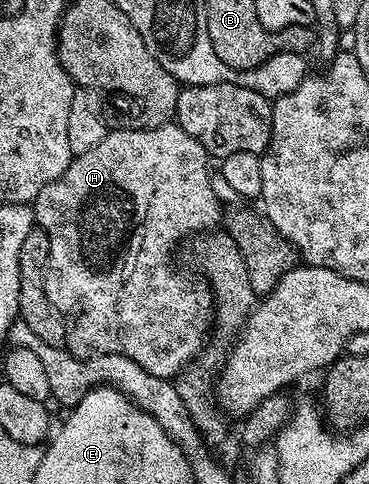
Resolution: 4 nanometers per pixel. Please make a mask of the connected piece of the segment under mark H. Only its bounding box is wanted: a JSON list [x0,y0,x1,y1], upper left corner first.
[32,123,224,379]

